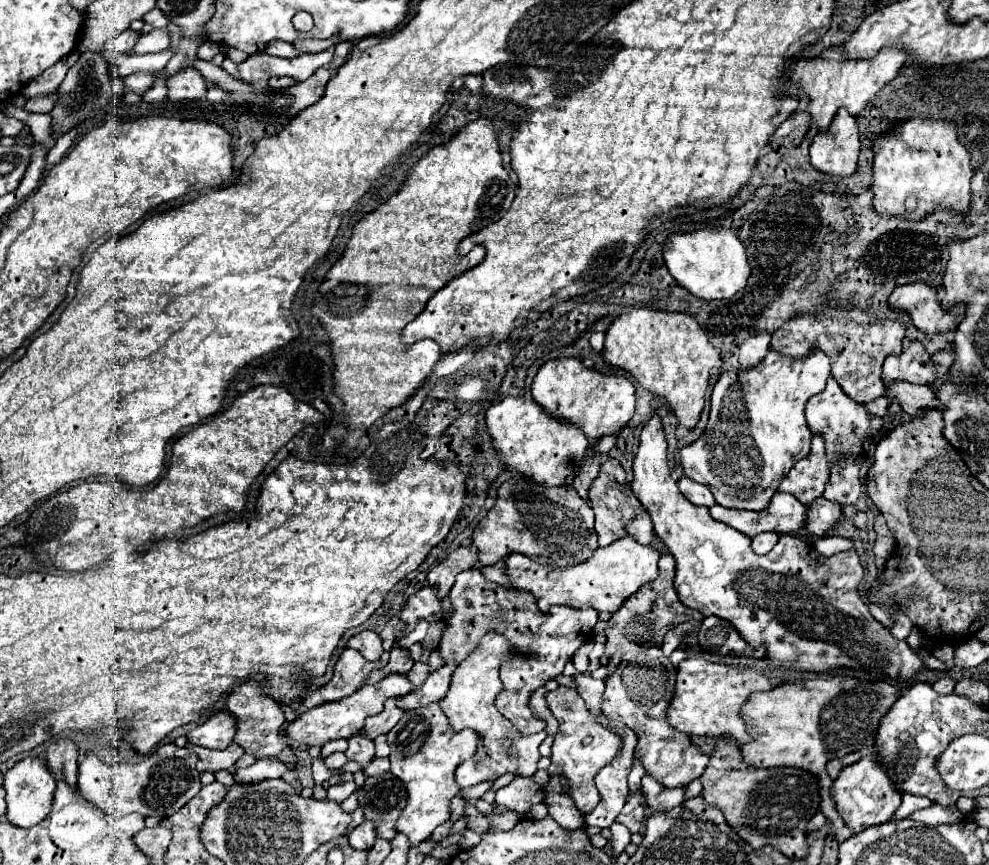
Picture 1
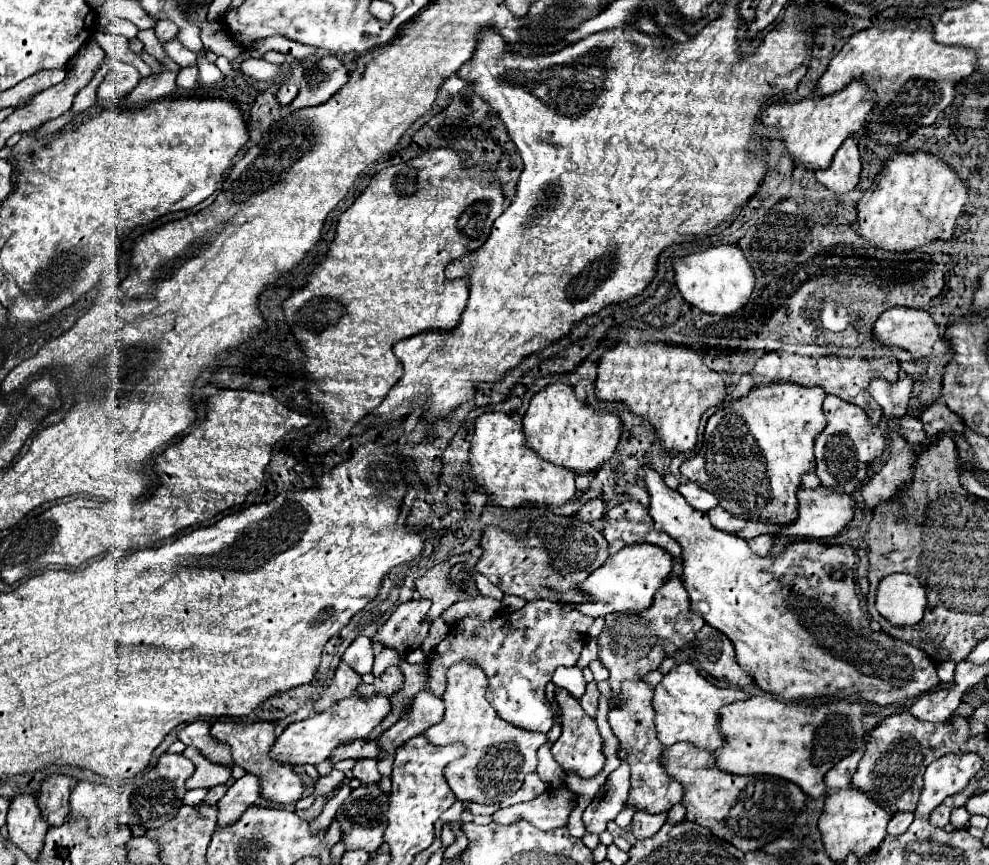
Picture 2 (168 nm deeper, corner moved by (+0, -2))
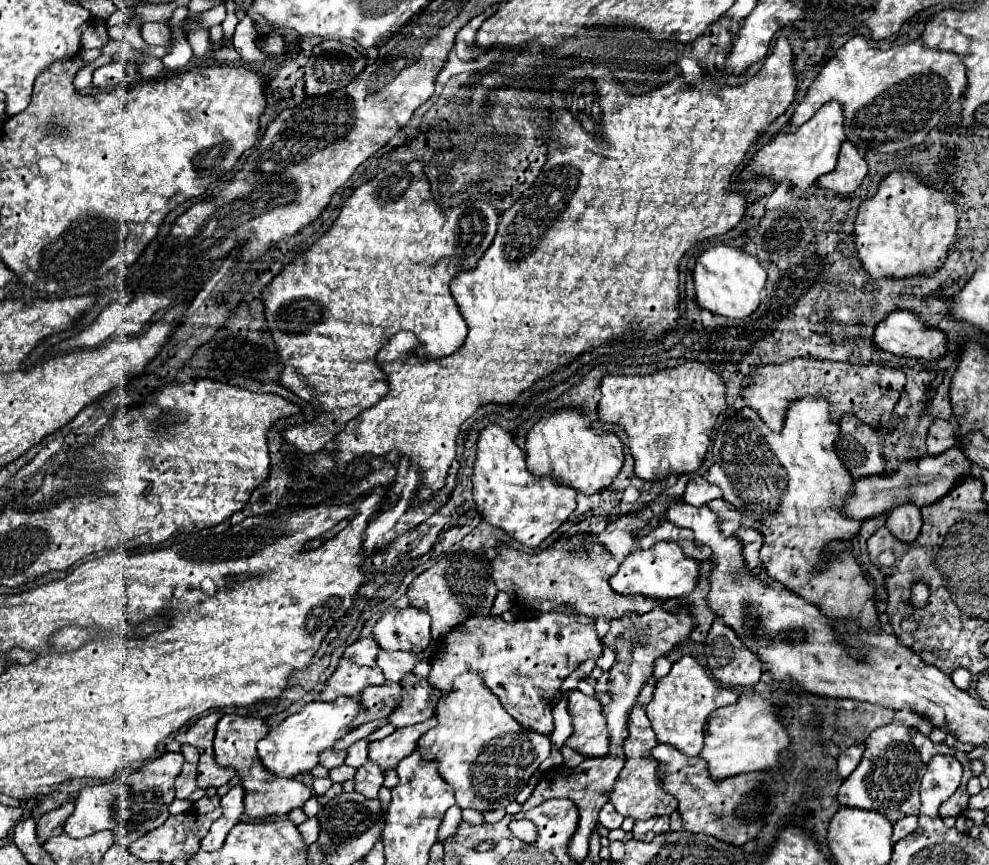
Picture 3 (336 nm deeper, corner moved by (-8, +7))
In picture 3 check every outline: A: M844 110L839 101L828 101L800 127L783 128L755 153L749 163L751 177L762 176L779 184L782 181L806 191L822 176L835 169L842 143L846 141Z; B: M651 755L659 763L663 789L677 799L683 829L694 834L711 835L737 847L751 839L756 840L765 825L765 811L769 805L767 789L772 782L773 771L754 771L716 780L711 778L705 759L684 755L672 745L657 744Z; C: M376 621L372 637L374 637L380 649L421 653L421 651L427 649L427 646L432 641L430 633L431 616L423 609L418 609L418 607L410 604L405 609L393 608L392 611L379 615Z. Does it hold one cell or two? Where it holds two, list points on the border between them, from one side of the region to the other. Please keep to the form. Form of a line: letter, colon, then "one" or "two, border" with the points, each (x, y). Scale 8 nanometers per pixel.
A: one
B: one
C: one

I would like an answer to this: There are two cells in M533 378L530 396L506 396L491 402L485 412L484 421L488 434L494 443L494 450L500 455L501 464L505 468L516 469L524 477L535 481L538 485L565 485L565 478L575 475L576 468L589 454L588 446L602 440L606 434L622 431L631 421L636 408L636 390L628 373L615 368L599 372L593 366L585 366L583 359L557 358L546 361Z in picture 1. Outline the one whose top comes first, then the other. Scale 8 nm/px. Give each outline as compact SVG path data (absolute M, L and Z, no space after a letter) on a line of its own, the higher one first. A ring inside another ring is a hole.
M565 357L546 361L536 374L530 390L530 396L534 398L535 403L541 405L552 417L563 418L564 421L579 425L585 436L592 443L602 440L602 437L606 434L622 431L627 422L631 421L631 417L635 412L636 390L631 382L632 378L628 373L621 372L615 368L599 372L593 366L585 366L583 359Z
M528 395L506 396L491 402L485 412L484 421L488 434L494 443L494 450L500 455L505 468L516 469L524 477L538 485L565 485L565 478L575 475L576 468L589 454L588 446L592 444L579 425L557 419L547 413L534 398Z

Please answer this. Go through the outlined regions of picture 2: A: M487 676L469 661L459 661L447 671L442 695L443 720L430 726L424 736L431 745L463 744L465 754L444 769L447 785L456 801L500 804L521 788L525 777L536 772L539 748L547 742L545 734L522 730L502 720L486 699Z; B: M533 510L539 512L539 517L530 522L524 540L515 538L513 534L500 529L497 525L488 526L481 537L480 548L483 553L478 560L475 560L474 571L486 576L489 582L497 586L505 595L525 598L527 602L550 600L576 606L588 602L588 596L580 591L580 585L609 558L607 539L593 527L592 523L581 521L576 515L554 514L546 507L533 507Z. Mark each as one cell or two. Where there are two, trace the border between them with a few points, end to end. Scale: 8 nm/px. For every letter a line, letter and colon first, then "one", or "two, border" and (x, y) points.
A: one
B: one

